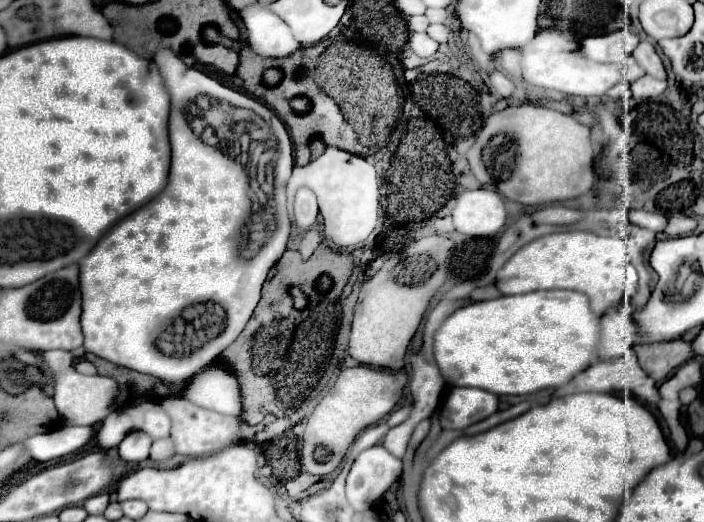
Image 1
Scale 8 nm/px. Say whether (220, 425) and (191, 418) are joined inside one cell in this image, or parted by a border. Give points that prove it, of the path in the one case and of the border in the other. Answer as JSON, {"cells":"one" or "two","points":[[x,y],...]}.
{"cells":"one","points":[[218,428]]}

